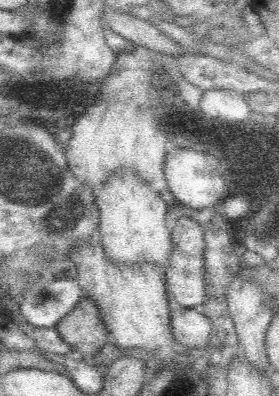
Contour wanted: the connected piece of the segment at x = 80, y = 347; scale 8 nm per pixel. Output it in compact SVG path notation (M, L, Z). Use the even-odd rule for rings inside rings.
M80 297L80 303L76 303L76 307L56 323L56 329L72 347L74 355L96 355L106 343L110 343L110 333L104 325L102 313L88 297Z

